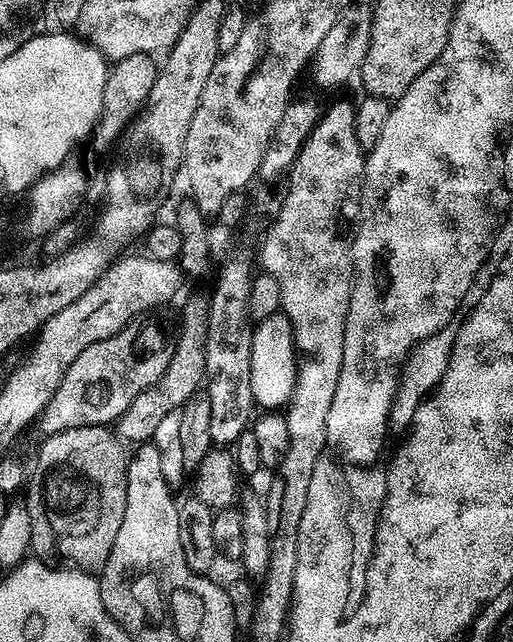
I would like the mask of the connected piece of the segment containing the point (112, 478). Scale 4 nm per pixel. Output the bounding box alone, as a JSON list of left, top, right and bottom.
[26,424,129,574]

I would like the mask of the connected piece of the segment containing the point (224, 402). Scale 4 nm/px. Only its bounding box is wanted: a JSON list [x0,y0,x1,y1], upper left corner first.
[204,252,256,448]

